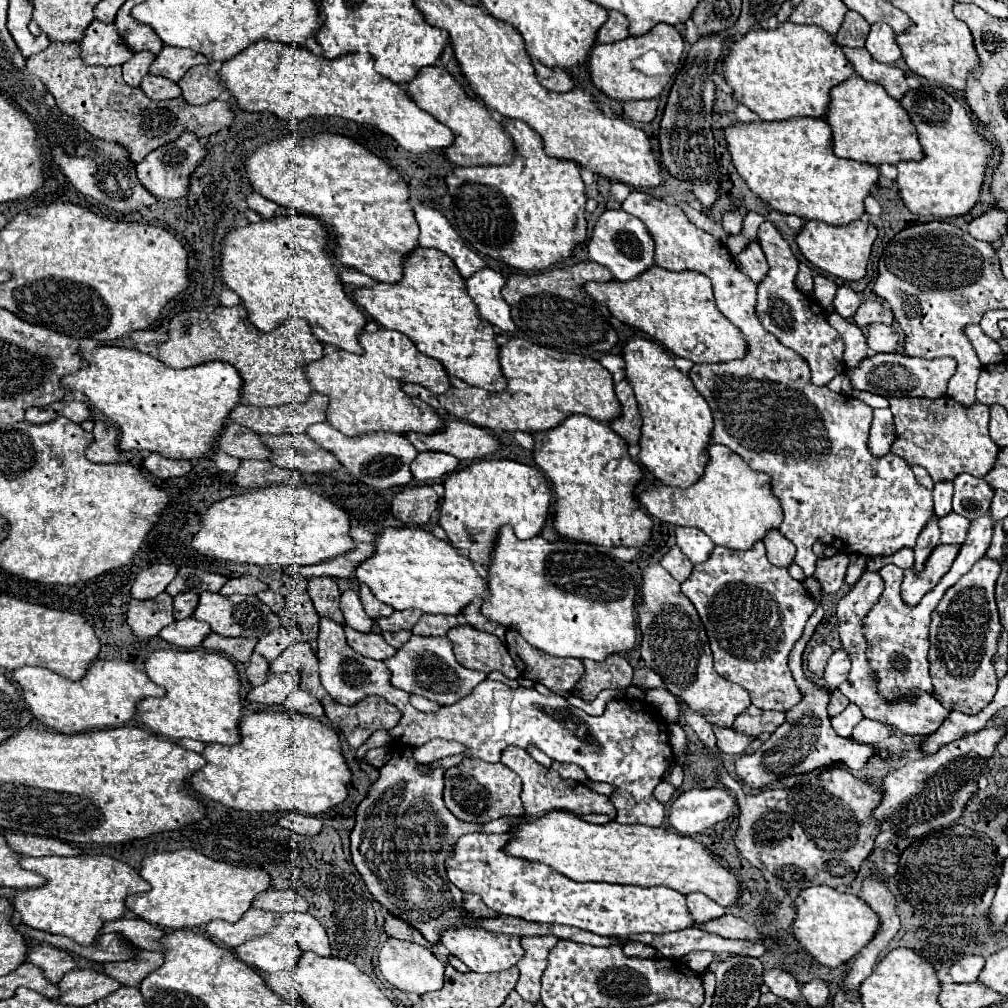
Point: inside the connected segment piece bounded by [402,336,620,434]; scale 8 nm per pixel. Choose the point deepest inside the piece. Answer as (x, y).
(543, 385)

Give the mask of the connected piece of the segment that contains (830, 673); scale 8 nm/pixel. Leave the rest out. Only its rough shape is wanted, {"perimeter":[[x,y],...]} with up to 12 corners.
{"perimeter":[[836,650],[824,670],[828,688],[838,688],[850,670],[850,658]]}

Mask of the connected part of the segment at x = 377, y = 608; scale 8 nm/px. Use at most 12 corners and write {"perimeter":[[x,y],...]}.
{"perimeter":[[360,586],[360,602],[370,618],[388,617],[391,606],[376,600],[370,588]]}

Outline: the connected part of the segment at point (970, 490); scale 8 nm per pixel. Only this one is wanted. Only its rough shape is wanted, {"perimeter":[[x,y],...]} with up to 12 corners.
{"perimeter":[[956,476],[952,510],[968,520],[988,512],[994,490]]}

